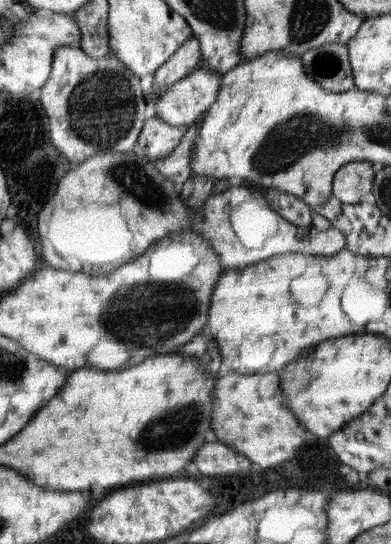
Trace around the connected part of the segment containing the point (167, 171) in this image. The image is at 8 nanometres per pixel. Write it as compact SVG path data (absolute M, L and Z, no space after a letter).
M198 123L187 126L179 140L178 146L168 156L155 162L158 172L172 180L176 186L181 186L191 174L191 150L194 137L197 135Z

